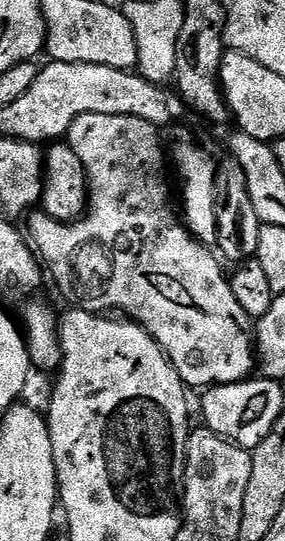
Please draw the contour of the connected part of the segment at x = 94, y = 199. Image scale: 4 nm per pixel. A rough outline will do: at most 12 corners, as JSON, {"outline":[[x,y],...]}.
{"outline":[[79,115],[87,212],[28,214],[70,306],[142,325],[190,390],[255,321],[173,210],[162,130]]}

